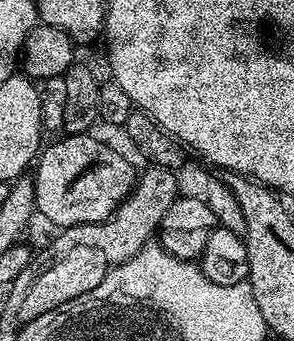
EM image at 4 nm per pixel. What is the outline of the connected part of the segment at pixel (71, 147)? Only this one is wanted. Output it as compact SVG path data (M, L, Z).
M85 133L83 135L69 135L65 134L64 139L60 139L57 143L52 143L43 148L41 150L38 158L34 163L34 172L36 171L36 175L34 174L34 182L36 185L36 209L39 215L39 218L49 219L50 222L56 226L56 229L63 229L65 227L73 227L74 225L78 225L79 223L102 223L104 220L108 219L113 213L118 209L118 205L122 202L123 199L128 198L128 194L131 193L132 188L135 187L136 181L138 178L137 168L132 168L132 163L127 159L126 156L123 155L120 151L115 151L112 147L107 147L106 144L103 143L100 139L95 139L92 136L92 133Z

